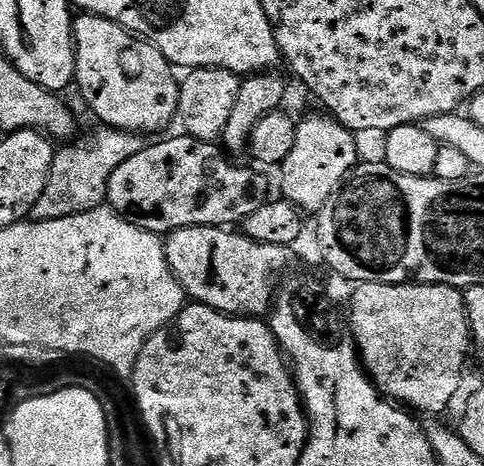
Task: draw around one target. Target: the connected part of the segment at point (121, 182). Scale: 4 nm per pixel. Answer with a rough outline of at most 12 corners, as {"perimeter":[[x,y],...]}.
{"perimeter":[[156,139],[107,204],[157,235],[236,227],[270,200],[219,144]]}

